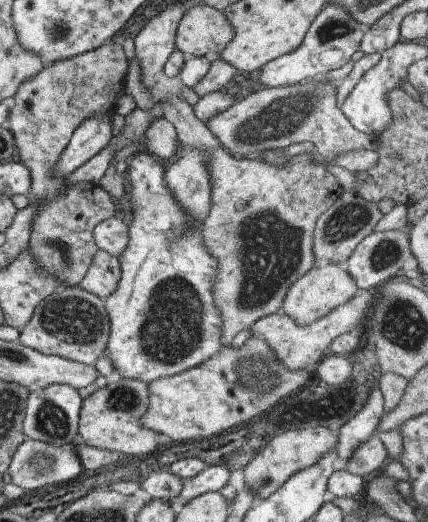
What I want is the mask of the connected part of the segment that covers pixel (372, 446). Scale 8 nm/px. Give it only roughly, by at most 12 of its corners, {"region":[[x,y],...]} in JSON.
{"region":[[374,434],[343,470],[367,479],[387,455]]}

